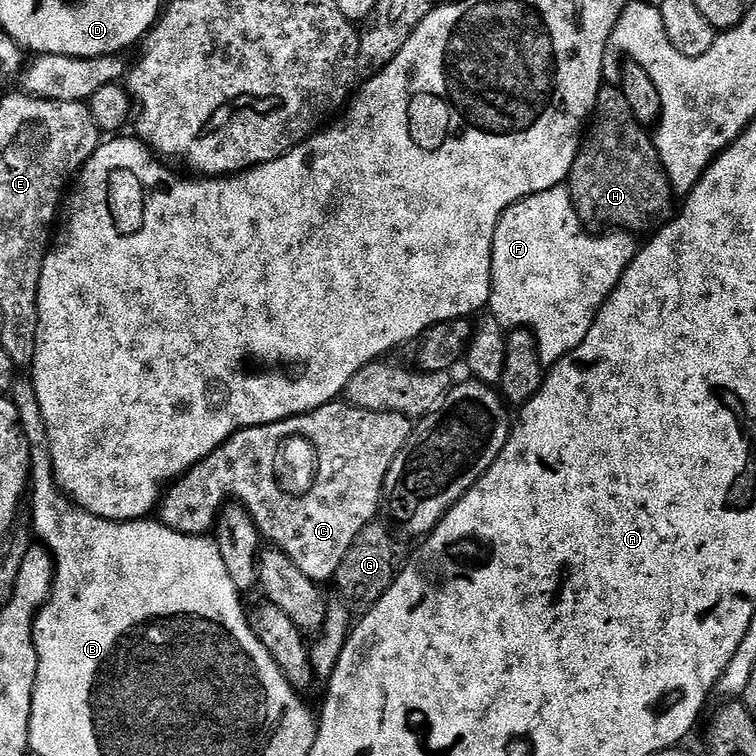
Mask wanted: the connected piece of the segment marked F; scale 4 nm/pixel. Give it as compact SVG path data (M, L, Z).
M561 186L542 190L514 202L500 216L492 239L492 289L487 311L501 329L527 328L536 336L540 363L557 364L586 338L596 312L618 286L622 274L637 254L637 237L627 230L616 230L612 236L593 234L576 213L572 195Z

